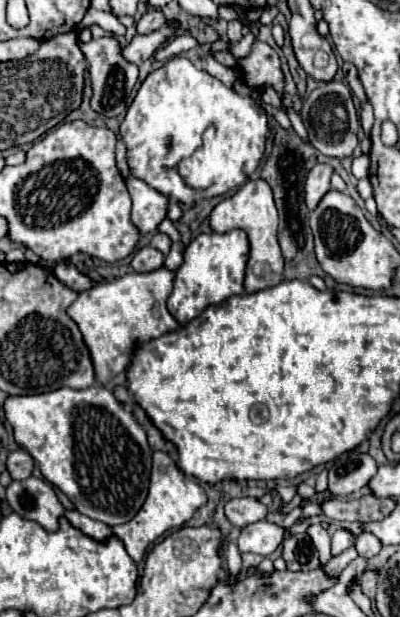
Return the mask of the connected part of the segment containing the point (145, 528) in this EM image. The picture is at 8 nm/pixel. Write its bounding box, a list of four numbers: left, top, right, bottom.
[112,452,206,566]

